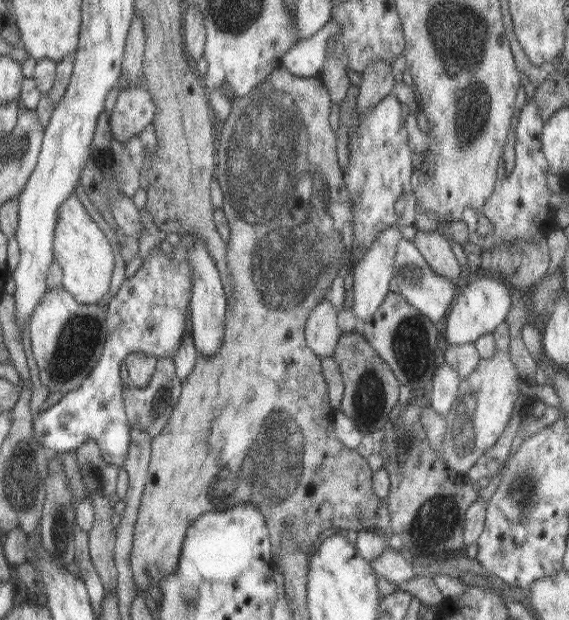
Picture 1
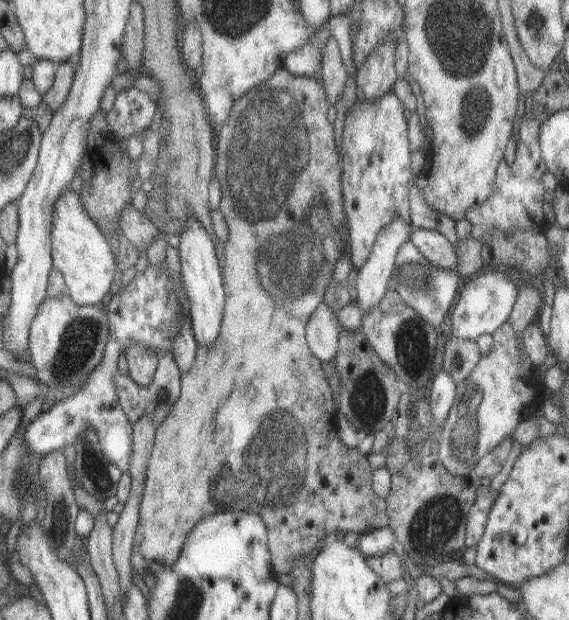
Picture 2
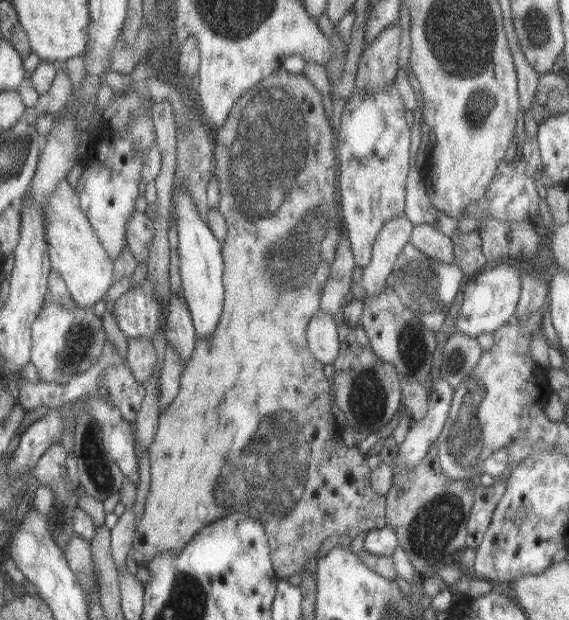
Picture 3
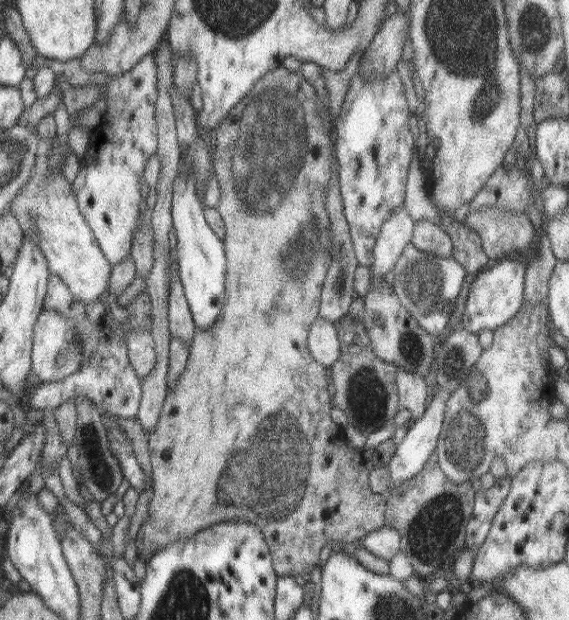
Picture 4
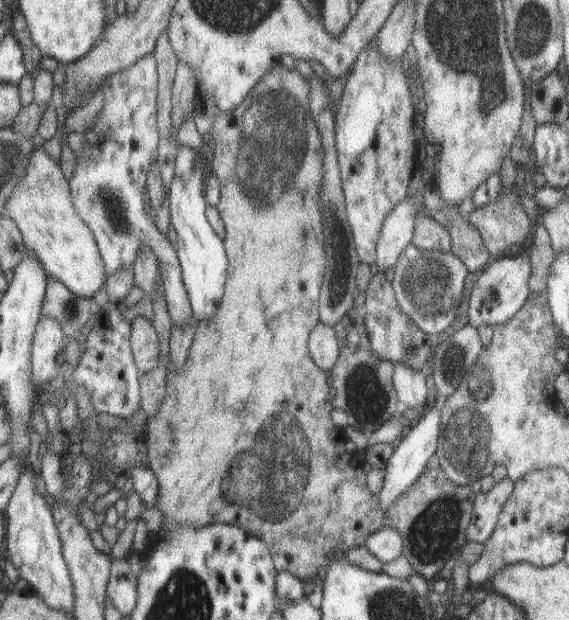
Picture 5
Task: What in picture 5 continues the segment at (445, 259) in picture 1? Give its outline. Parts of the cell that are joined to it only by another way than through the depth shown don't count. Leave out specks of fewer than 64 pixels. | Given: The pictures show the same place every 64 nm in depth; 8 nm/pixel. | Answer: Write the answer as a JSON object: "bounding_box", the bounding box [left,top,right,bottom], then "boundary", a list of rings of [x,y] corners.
{"bounding_box":[413,214,451,252],"boundary":[[[423,214],[423,216],[417,216],[413,246],[421,248],[421,250],[449,252],[451,250],[451,234],[443,224],[437,224],[437,220]]]}

